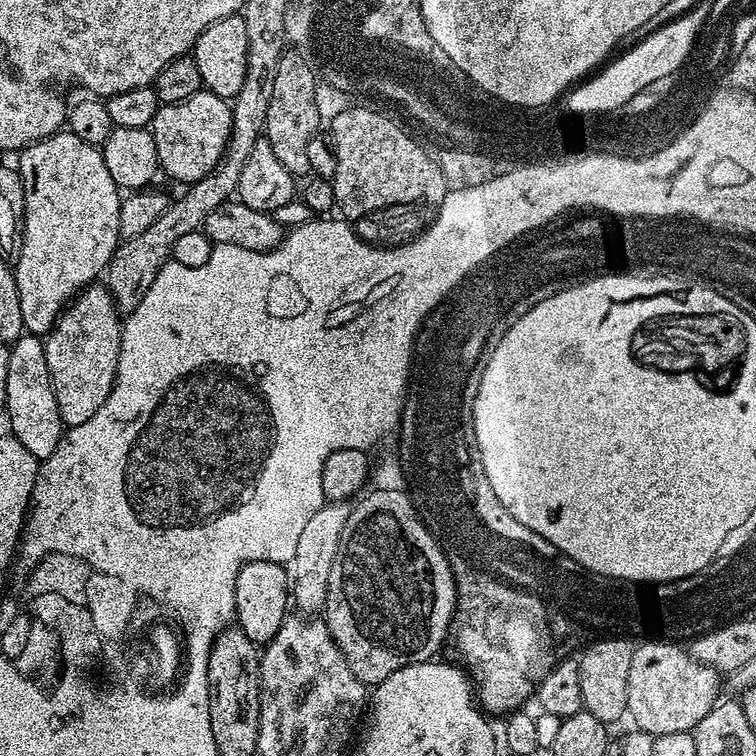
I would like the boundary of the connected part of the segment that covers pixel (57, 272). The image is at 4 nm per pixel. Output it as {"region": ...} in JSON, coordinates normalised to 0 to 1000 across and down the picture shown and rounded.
{"region":[[[81,172],[73,175],[69,180],[62,180],[60,185],[46,185],[44,190],[37,192],[25,202],[26,217],[24,216],[24,226],[26,239],[32,247],[32,324],[26,332],[26,340],[19,347],[19,358],[21,362],[21,377],[24,378],[24,399],[29,405],[29,426],[32,427],[32,439],[57,446],[67,439],[70,431],[74,430],[74,422],[78,421],[81,413],[90,406],[97,392],[103,386],[110,386],[118,376],[128,369],[127,365],[142,356],[148,337],[153,333],[153,325],[159,321],[161,313],[159,311],[159,272],[161,269],[160,250],[155,249],[151,235],[146,235],[146,225],[140,225],[140,214],[138,213],[138,202],[126,190],[115,190],[108,188],[108,183],[103,183],[97,175]]]}

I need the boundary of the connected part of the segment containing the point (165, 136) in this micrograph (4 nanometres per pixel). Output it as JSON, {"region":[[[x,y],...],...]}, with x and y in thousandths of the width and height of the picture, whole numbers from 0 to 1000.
{"region":[[[266,119],[251,124],[246,135],[213,138],[204,151],[198,173],[210,226],[250,245],[278,230],[296,210],[302,184],[307,181],[307,139],[288,124]]]}

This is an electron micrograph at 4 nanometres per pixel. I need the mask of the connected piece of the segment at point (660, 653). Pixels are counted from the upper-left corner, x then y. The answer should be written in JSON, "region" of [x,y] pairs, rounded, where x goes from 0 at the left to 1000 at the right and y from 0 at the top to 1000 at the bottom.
{"region":[[[852,852],[833,870],[833,902],[828,907],[829,946],[843,964],[869,975],[914,968],[950,930],[954,890],[915,869],[894,852]]]}

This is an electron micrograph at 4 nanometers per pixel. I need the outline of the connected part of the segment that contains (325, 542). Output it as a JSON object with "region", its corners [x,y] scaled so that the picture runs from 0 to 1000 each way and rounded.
{"region":[[[434,664],[421,675],[421,680],[410,684],[399,708],[394,710],[394,724],[389,728],[389,738],[384,743],[384,783],[390,806],[405,815],[415,815],[427,808],[434,790],[437,757],[447,738],[447,728],[452,717],[452,701],[458,701],[458,690],[463,672],[455,664]]]}

